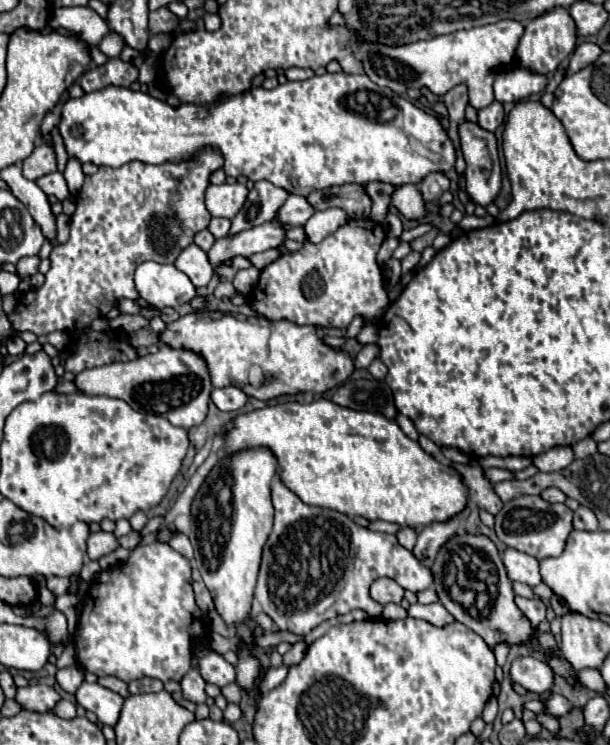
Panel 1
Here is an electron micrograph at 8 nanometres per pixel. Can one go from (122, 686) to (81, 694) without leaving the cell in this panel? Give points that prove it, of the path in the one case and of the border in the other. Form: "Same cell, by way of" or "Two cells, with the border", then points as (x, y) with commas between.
Two cells, with the border (98, 682), (102, 687), (106, 687), (106, 689), (110, 689), (110, 691), (114, 691), (114, 693), (118, 693), (118, 695), (125, 698)

